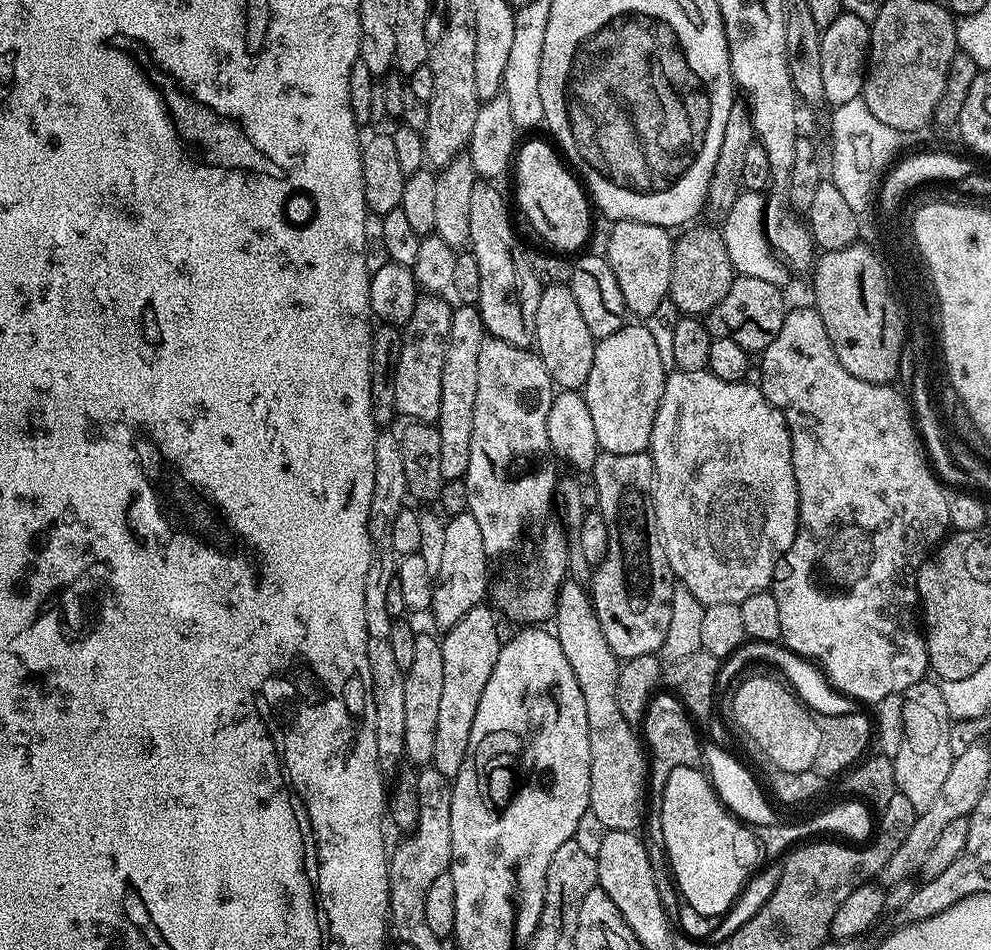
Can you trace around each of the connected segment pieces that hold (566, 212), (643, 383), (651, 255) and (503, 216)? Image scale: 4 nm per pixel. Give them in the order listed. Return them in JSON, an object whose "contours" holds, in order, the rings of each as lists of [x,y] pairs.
{"contours":[[[[528,140],[515,149],[516,204],[529,226],[549,244],[549,249],[560,254],[576,254],[589,243],[594,212],[585,185],[565,163],[561,153],[545,140]]],[[[625,323],[614,334],[596,341],[594,363],[590,366],[590,378],[586,378],[582,395],[594,422],[600,452],[648,452],[654,414],[660,405],[665,379],[666,371],[657,345],[643,323]]],[[[633,220],[615,221],[606,246],[605,257],[614,278],[618,278],[618,290],[622,290],[622,302],[633,317],[645,318],[658,309],[658,304],[668,299],[674,236],[669,229],[654,226],[650,222]]],[[[478,182],[474,194],[470,197],[470,253],[477,260],[481,275],[481,296],[478,303],[485,333],[491,339],[508,342],[510,346],[531,349],[536,335],[534,334],[534,313],[538,311],[538,298],[542,285],[534,278],[534,270],[529,253],[524,253],[516,245],[516,232],[512,229],[512,220],[508,217],[508,204],[504,196],[492,182]]]]}

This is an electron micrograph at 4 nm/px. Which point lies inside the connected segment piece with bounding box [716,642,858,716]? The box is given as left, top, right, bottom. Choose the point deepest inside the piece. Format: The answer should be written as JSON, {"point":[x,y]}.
{"point":[807,680]}

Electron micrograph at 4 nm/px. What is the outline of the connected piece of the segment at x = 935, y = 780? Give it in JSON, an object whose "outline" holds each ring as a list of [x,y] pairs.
{"outline":[[[925,678],[910,686],[902,694],[902,746],[898,746],[898,754],[894,757],[894,778],[896,790],[906,794],[910,806],[914,806],[917,814],[925,812],[938,798],[938,790],[942,790],[942,782],[946,782],[946,774],[950,774],[953,751],[950,746],[950,730],[952,724],[946,710],[946,702],[942,702],[942,690],[935,679]]]}

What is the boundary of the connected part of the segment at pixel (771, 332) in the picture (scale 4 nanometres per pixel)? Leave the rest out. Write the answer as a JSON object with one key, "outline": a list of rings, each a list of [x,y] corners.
{"outline":[[[737,275],[732,281],[730,290],[718,306],[706,313],[706,327],[713,337],[730,336],[738,346],[742,346],[749,354],[760,354],[774,338],[778,338],[778,330],[782,328],[786,305],[783,291],[779,287],[764,282],[759,278]]]}

